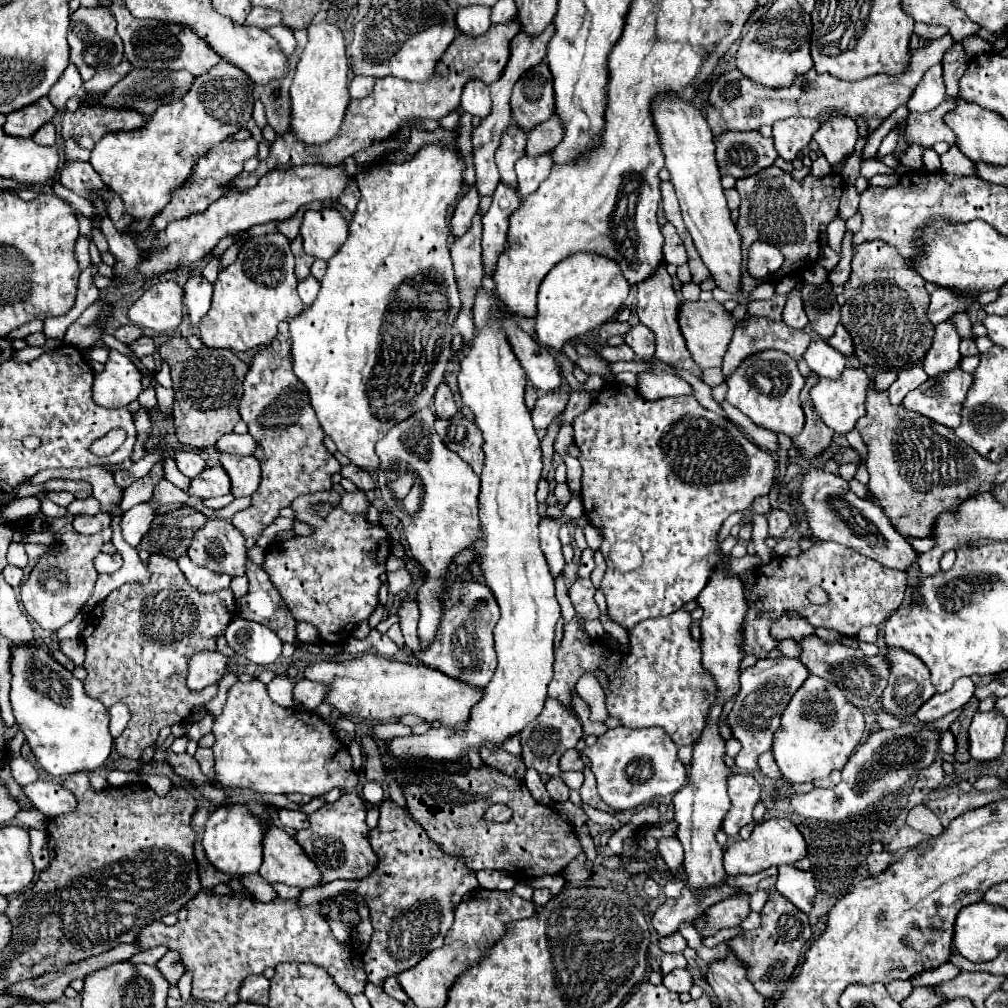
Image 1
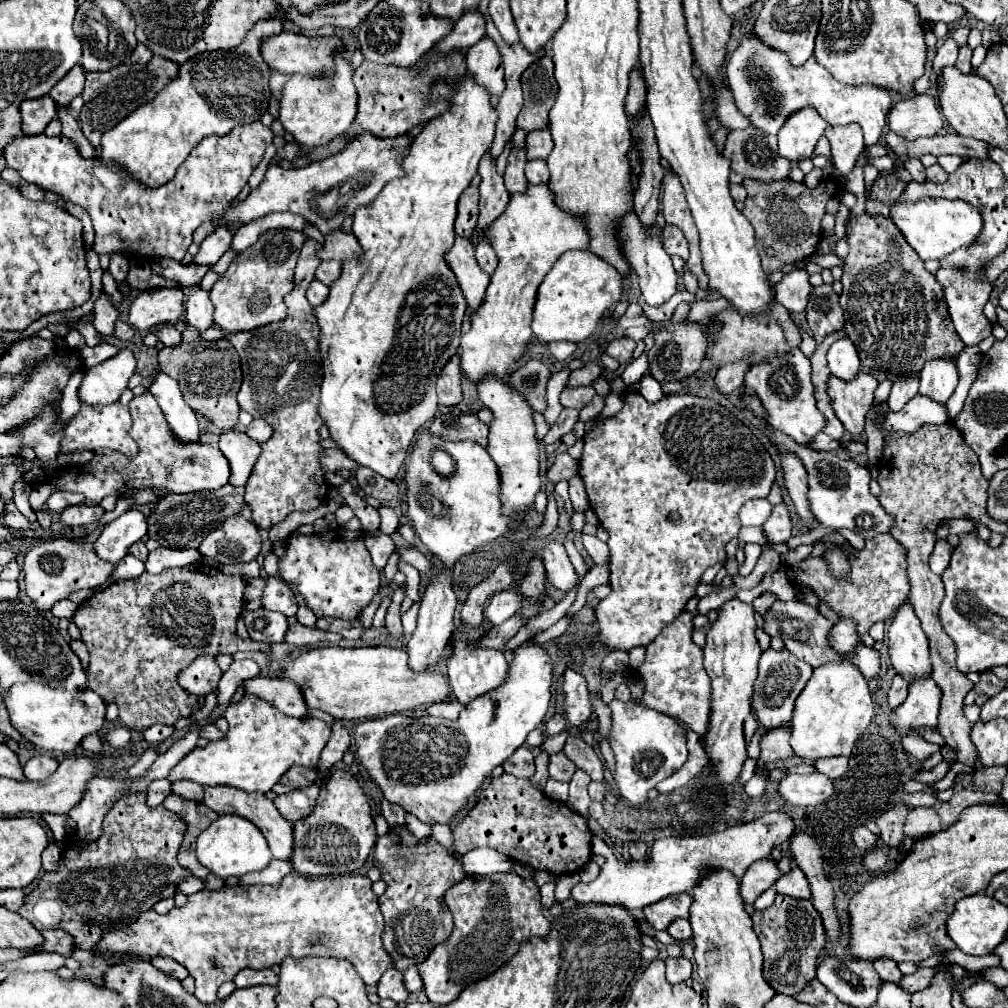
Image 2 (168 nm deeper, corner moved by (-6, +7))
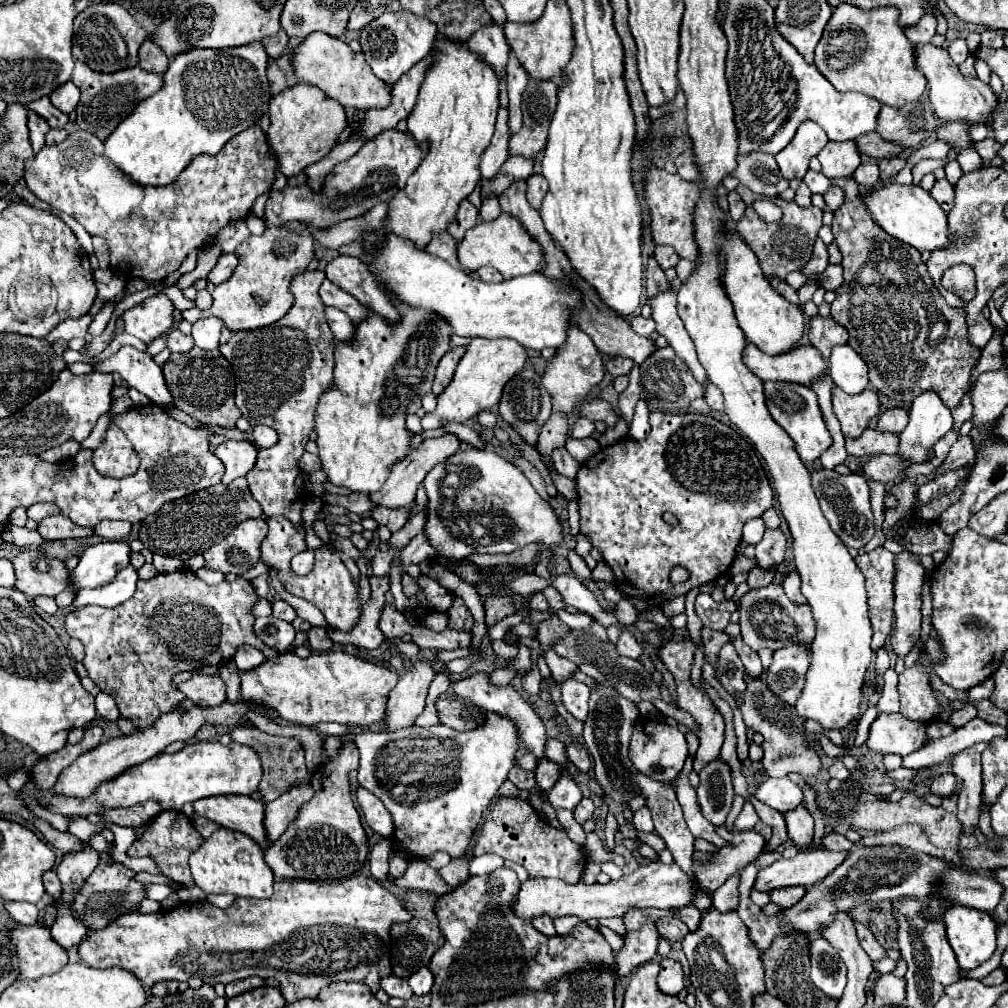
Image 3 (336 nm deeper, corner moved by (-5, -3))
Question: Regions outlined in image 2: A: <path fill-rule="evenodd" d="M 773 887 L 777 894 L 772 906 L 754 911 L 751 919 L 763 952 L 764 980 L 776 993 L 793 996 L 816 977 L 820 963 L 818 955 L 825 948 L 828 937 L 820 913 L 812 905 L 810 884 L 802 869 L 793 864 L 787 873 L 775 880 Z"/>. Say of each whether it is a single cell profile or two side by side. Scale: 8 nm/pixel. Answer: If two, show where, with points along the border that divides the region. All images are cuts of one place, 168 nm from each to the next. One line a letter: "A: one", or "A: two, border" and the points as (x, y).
A: two, border (777, 894), (781, 893), (791, 897), (810, 900)

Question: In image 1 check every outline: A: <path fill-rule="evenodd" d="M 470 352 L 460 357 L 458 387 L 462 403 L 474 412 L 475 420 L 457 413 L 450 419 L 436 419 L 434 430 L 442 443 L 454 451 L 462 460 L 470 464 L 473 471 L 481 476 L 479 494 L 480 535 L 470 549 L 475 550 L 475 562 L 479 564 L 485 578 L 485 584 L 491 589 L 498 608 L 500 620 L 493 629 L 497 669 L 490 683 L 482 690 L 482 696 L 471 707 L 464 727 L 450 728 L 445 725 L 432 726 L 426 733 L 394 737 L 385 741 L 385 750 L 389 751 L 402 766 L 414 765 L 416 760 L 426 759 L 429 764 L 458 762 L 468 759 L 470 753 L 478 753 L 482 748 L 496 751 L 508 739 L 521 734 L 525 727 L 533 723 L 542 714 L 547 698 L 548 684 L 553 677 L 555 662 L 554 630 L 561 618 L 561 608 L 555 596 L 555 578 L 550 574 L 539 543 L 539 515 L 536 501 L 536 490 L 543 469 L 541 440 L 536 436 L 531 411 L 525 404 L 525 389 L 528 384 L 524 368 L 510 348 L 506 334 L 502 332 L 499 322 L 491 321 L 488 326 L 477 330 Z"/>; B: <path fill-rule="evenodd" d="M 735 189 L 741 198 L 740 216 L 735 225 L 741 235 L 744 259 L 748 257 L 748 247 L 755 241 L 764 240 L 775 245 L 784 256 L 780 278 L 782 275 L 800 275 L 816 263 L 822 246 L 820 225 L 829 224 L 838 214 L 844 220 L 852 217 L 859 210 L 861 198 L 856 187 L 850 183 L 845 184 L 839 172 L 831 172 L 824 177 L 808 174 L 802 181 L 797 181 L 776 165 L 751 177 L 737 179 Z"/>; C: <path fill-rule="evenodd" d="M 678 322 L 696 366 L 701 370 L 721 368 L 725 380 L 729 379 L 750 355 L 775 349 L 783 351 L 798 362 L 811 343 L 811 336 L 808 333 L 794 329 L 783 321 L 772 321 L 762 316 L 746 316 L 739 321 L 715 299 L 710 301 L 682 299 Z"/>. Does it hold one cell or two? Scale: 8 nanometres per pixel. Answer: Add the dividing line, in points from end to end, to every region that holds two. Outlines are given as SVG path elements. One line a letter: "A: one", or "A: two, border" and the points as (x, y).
A: two, border (475, 420), (474, 422), (481, 434), (481, 449), (484, 455), (481, 475)
B: two, border (845, 184), (840, 193), (837, 210), (839, 213)
C: two, border (741, 321), (733, 332), (731, 341), (723, 354), (721, 367)

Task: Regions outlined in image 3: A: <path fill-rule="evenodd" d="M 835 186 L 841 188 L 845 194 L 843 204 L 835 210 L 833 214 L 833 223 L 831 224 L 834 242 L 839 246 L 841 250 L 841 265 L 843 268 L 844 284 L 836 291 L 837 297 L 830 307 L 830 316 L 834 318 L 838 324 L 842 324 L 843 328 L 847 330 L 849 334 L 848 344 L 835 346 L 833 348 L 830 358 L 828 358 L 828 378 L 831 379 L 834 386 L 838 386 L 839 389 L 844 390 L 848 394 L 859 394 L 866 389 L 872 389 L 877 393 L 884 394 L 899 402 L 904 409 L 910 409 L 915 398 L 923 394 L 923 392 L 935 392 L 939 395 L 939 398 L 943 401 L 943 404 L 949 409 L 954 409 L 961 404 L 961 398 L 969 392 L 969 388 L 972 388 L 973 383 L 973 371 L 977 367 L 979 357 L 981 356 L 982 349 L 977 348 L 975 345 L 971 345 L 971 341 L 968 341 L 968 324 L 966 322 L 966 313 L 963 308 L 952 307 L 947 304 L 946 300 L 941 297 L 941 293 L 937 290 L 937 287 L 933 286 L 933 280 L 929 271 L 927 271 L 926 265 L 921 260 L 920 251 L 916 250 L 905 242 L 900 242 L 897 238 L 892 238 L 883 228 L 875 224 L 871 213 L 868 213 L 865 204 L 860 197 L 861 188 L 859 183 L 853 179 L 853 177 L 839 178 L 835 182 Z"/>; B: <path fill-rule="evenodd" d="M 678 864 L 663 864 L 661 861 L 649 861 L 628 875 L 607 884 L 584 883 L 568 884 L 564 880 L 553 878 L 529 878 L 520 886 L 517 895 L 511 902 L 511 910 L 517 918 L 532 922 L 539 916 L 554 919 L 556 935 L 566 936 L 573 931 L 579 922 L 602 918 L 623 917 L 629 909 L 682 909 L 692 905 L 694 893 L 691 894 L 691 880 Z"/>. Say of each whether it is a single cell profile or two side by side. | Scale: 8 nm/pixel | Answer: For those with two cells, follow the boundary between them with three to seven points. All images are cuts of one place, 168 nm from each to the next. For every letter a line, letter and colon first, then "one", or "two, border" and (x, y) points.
A: two, border (847, 344), (857, 352), (866, 364), (868, 369), (868, 388)
B: two, border (554, 919), (564, 915), (574, 915), (582, 920)

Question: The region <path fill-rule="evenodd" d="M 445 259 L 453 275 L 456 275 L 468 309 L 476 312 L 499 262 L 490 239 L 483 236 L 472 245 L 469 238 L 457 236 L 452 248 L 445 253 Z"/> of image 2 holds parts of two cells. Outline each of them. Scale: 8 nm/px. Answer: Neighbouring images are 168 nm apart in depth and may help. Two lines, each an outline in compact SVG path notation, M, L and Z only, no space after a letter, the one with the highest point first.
M457 236L452 248L445 253L446 262L456 275L468 309L474 313L481 306L491 275L484 272L475 258L475 245L469 238Z
M483 236L483 238L475 244L475 258L484 272L491 275L494 270L496 270L499 260L489 238Z

